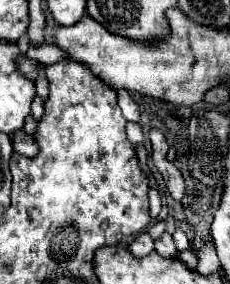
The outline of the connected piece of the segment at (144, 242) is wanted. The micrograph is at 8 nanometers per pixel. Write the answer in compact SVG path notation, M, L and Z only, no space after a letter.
M139 233L135 239L133 239L133 243L129 245L129 251L135 255L135 257L145 257L145 255L149 255L151 251L153 251L153 239L149 237L149 233Z

